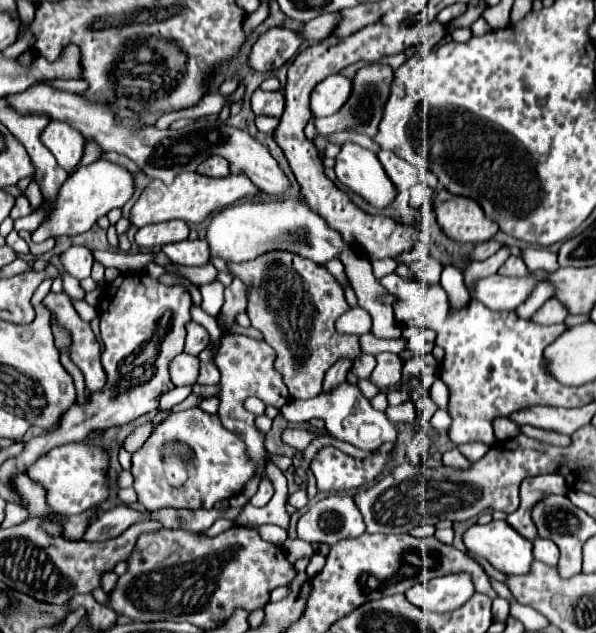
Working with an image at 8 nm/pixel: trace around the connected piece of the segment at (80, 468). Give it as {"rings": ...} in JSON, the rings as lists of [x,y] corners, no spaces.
{"rings":[[[69,443],[51,449],[51,453],[39,457],[29,467],[29,477],[39,481],[47,489],[47,503],[63,515],[77,515],[85,509],[99,505],[107,497],[105,467],[109,465],[107,455],[99,445],[93,443]]]}

